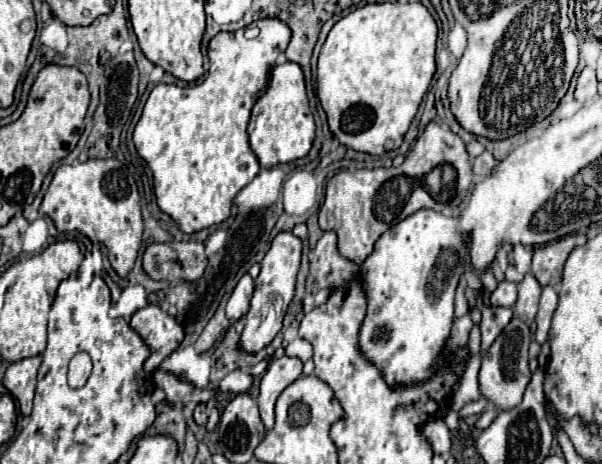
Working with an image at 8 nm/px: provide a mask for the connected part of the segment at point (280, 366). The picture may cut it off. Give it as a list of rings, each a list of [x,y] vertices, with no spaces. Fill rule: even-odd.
[[[279,357],[273,359],[261,379],[261,389],[259,389],[259,413],[261,413],[261,421],[265,425],[265,429],[273,429],[275,423],[275,401],[279,397],[279,393],[291,385],[299,375],[301,375],[303,363],[295,357]]]

